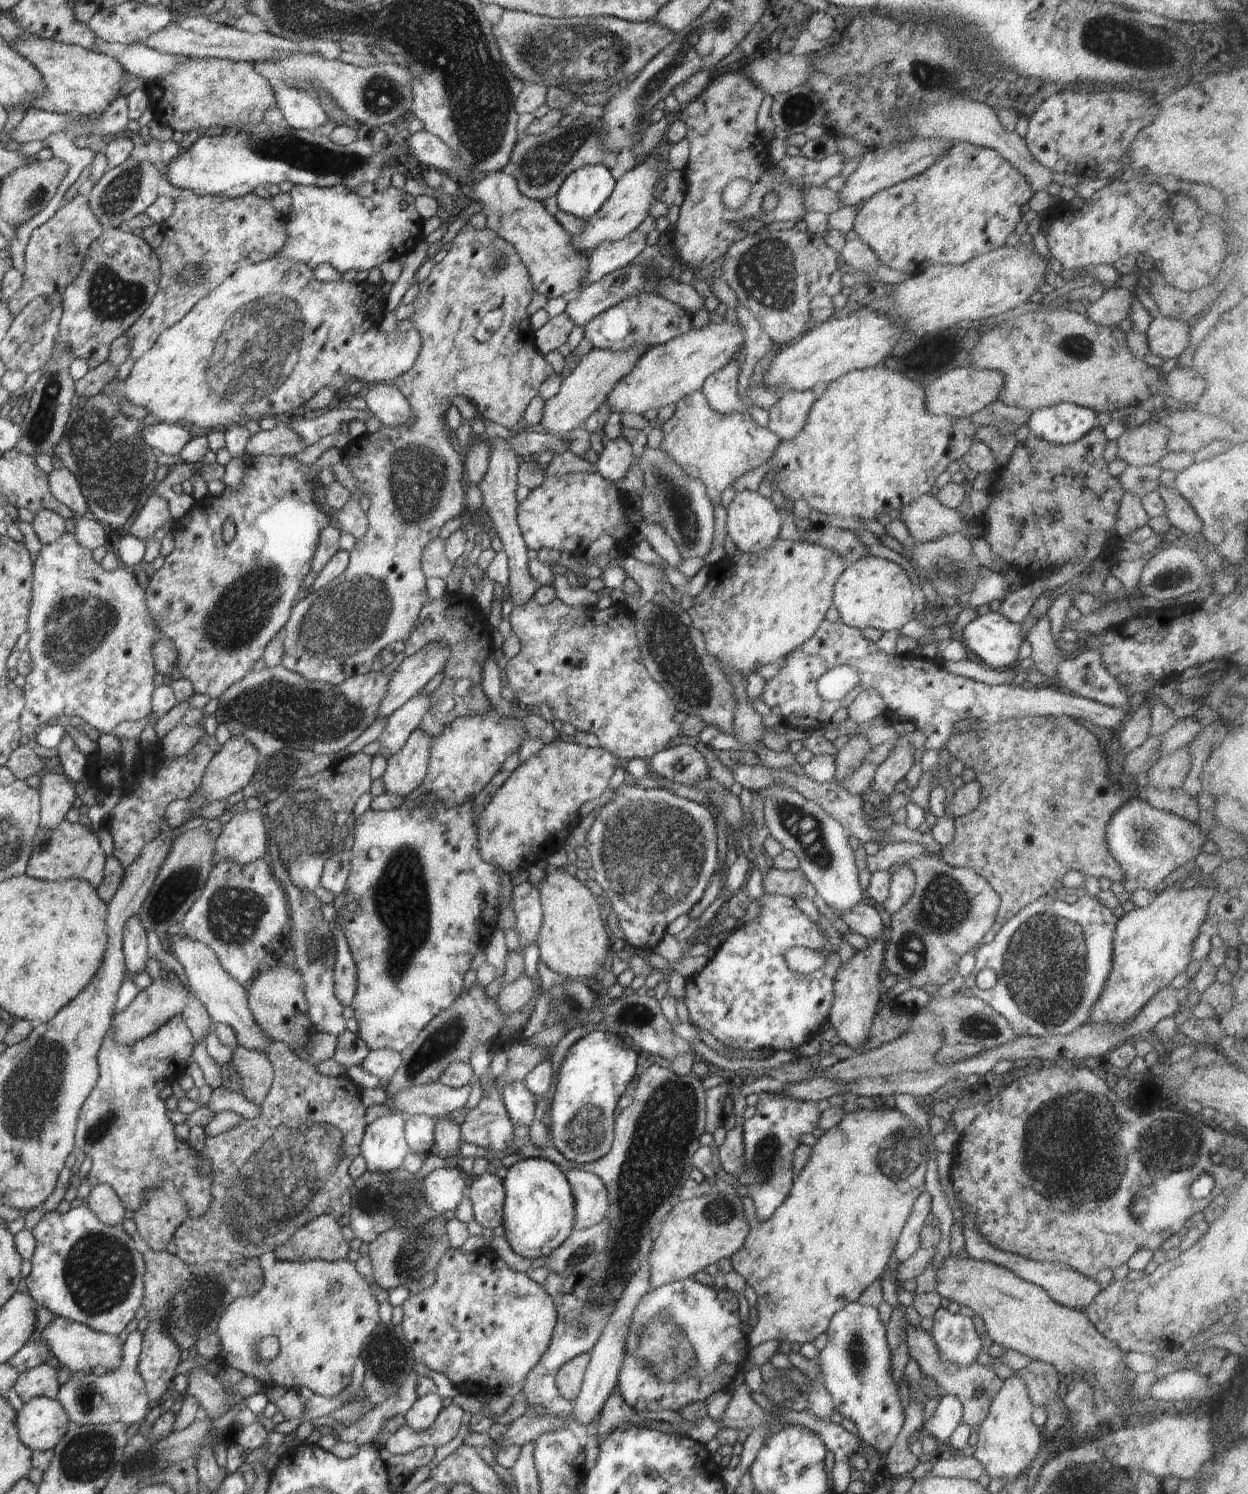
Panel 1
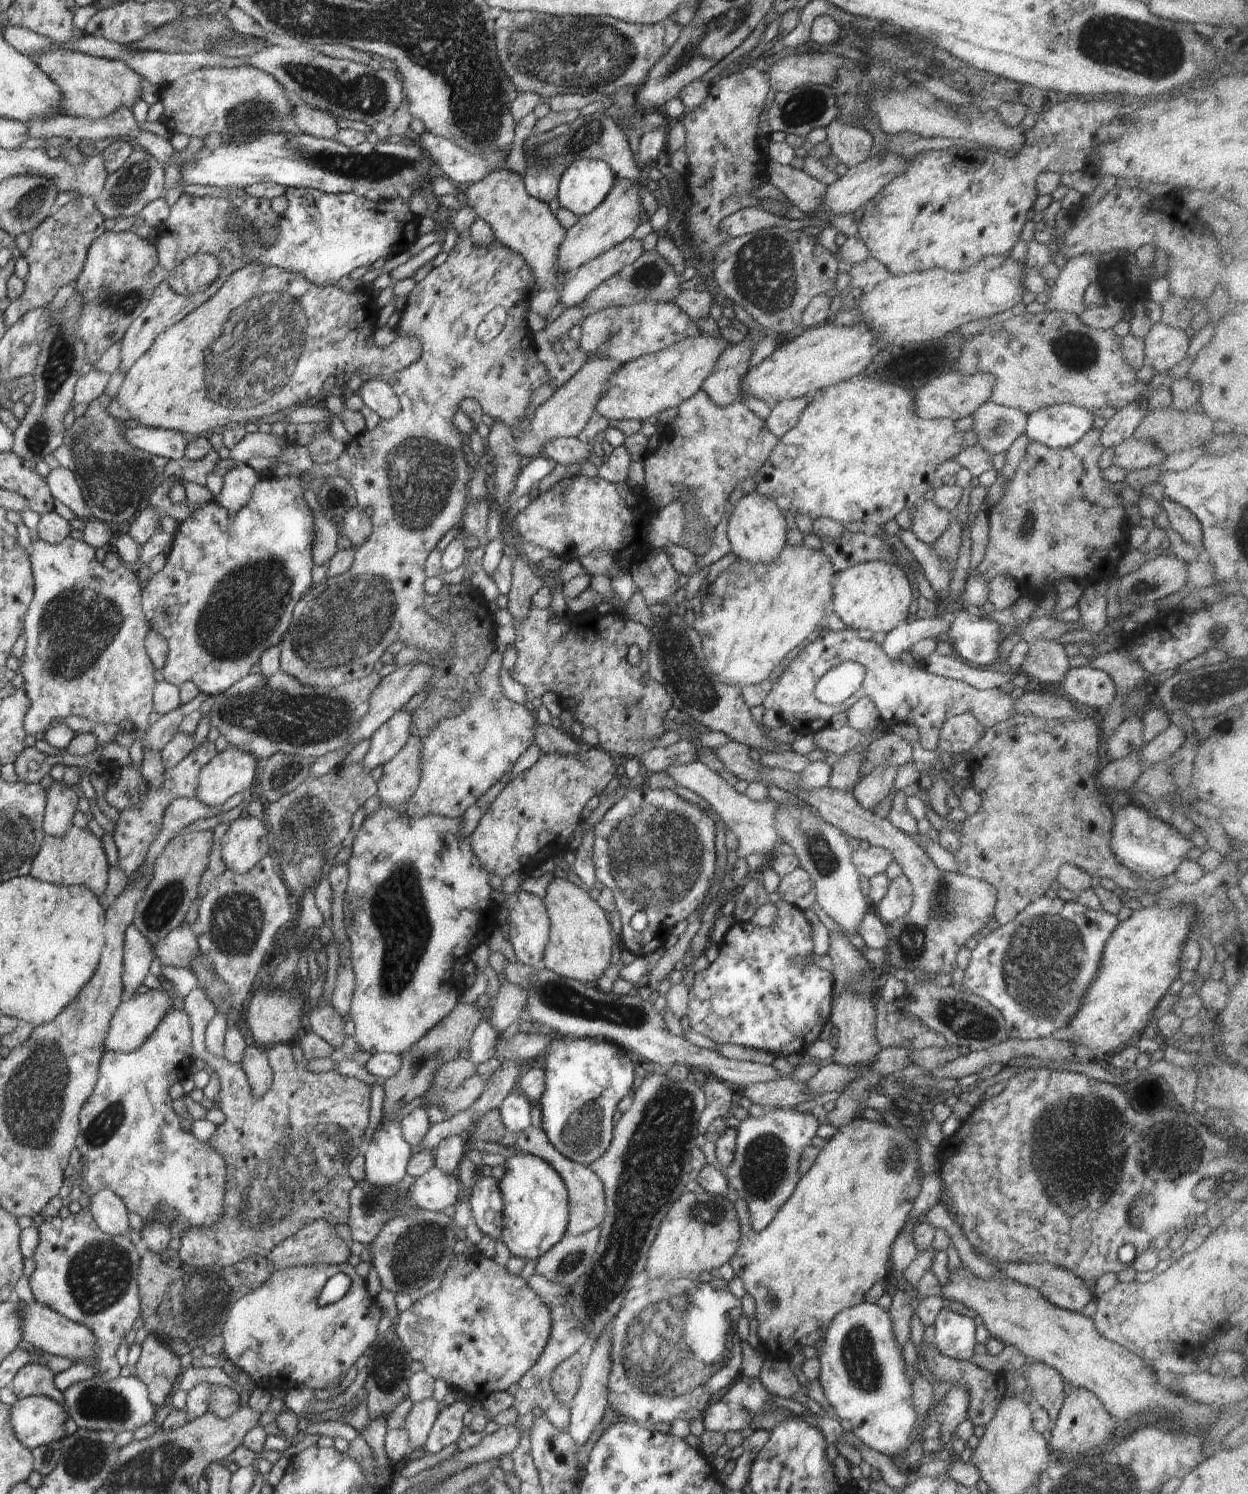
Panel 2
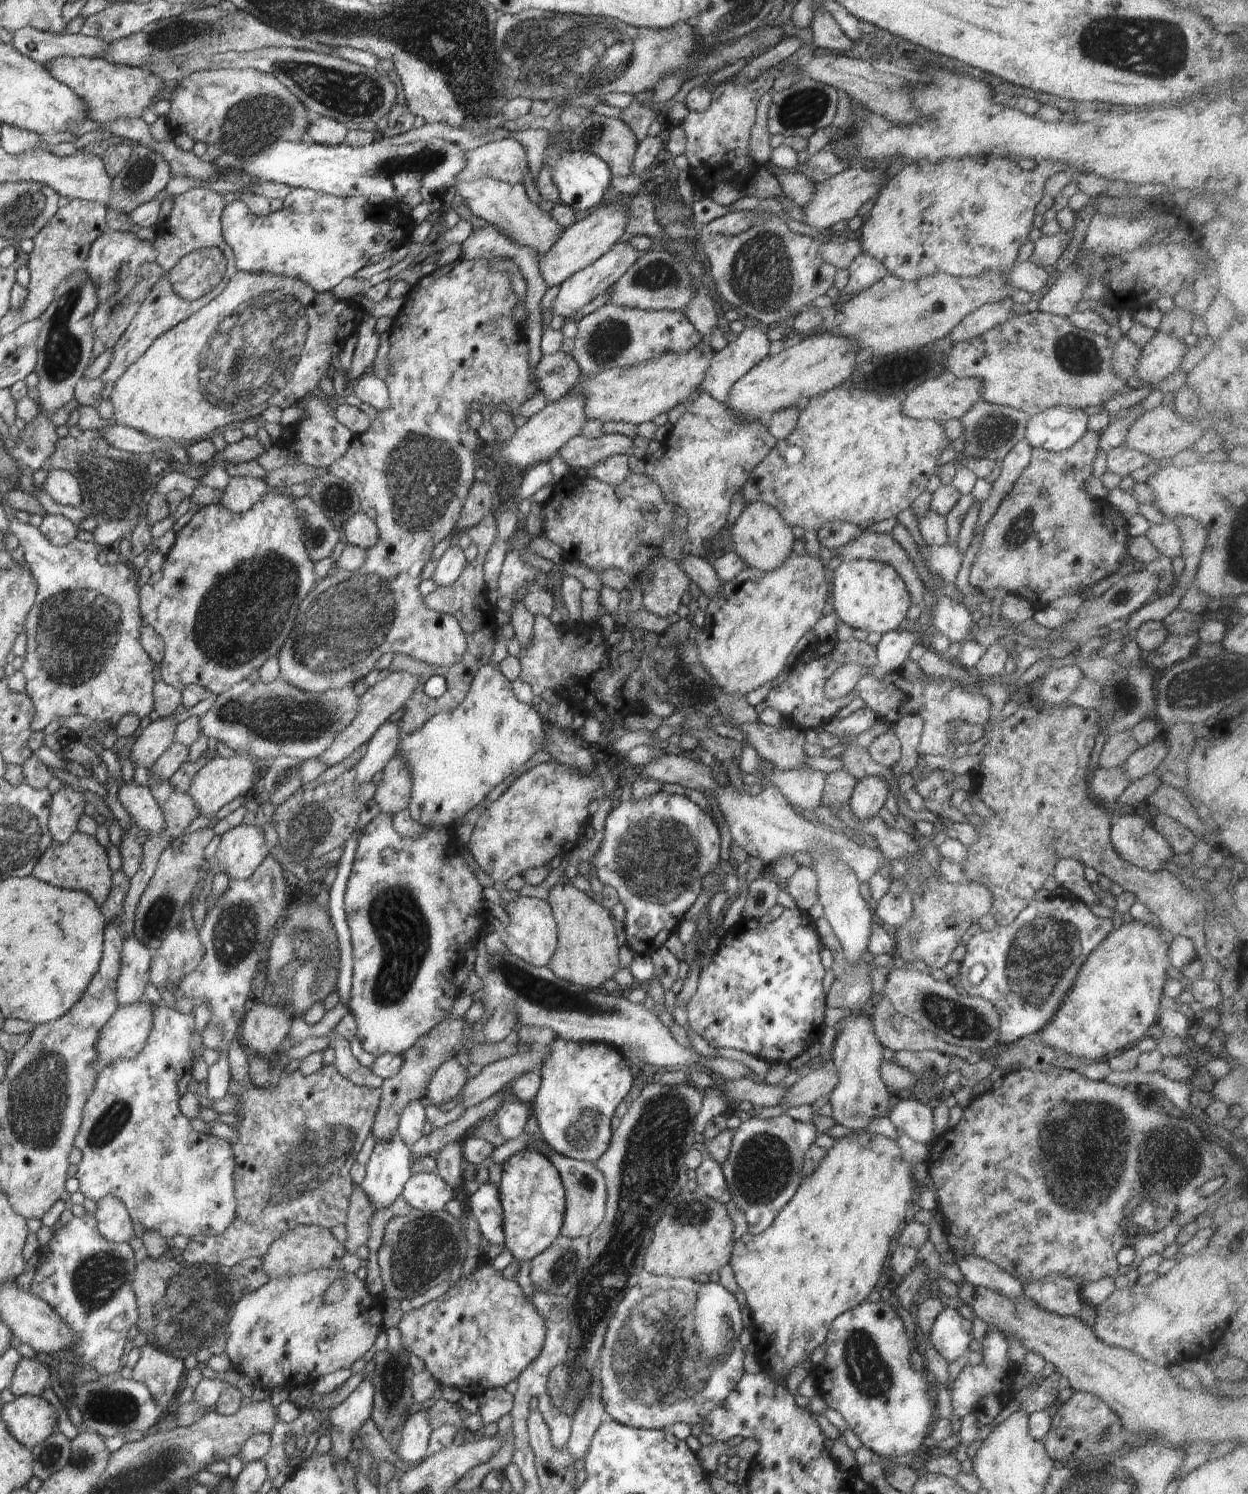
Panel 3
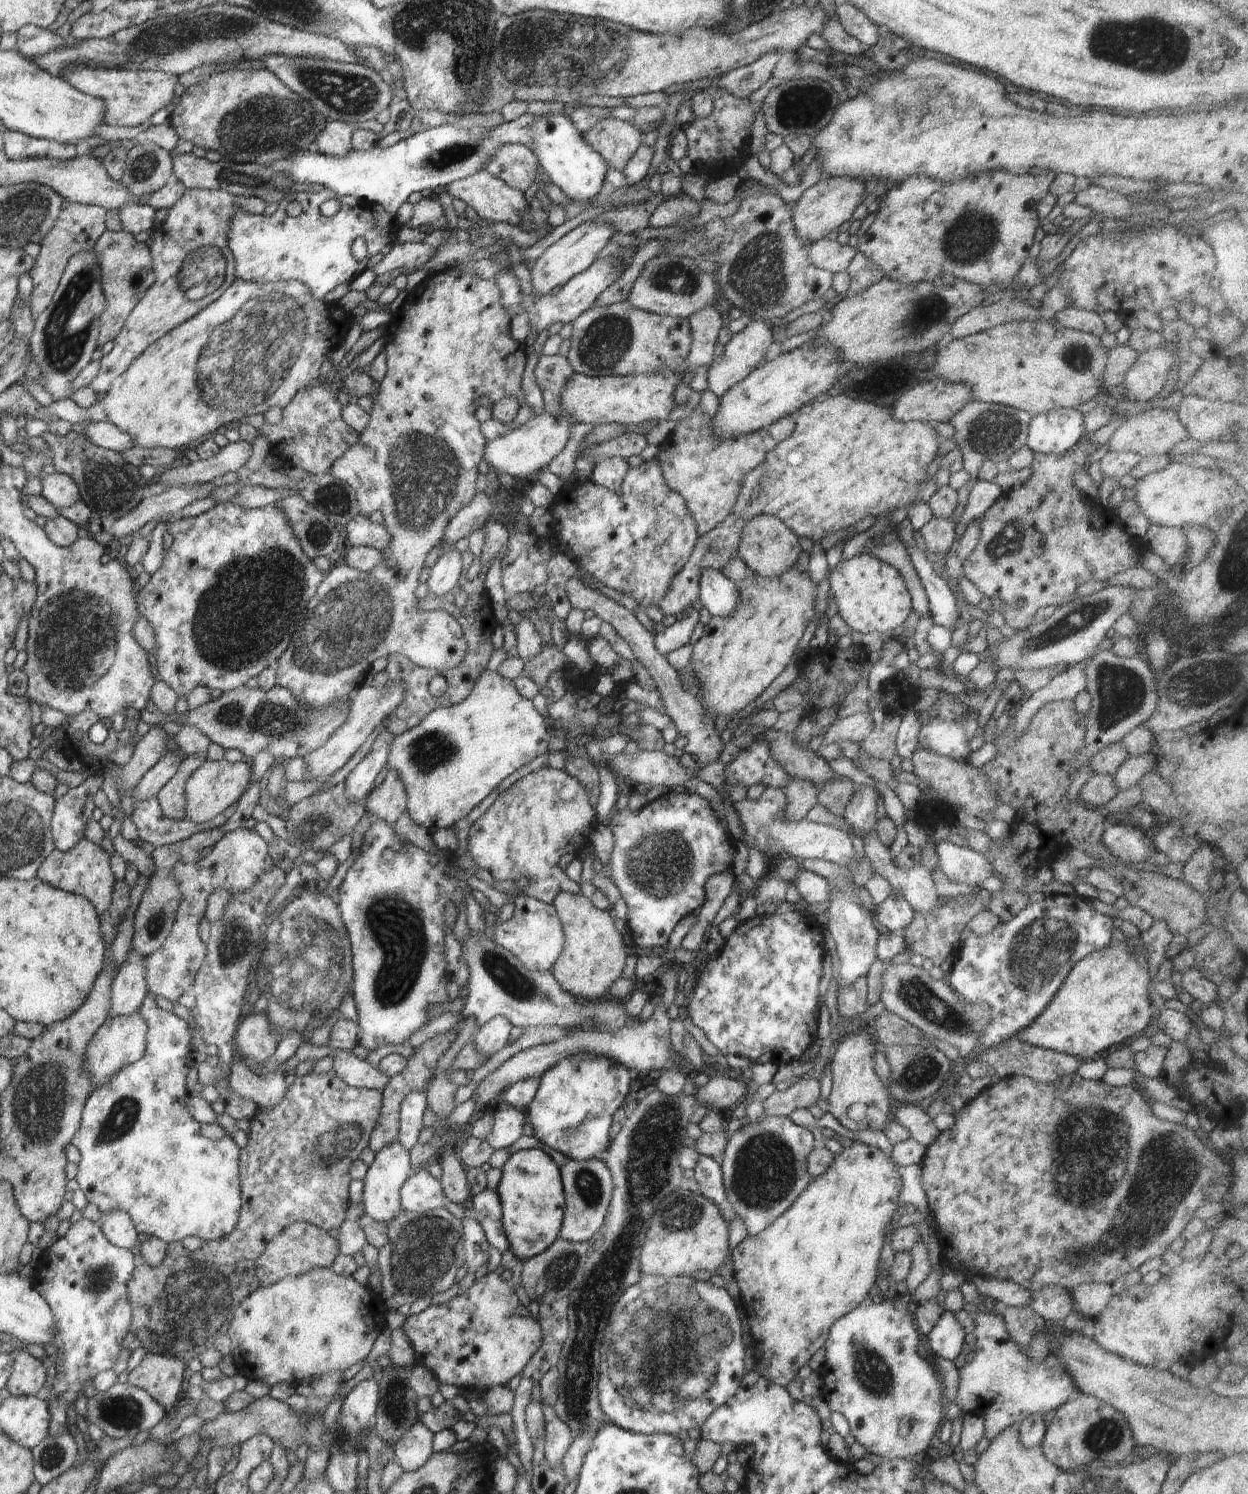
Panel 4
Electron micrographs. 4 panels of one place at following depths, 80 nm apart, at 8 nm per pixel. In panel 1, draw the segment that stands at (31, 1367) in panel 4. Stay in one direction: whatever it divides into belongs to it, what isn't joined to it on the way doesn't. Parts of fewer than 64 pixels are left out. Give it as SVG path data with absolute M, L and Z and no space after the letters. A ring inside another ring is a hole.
M42 1363L21 1372L13 1388L23 1403L36 1397L57 1399L59 1393L57 1370L47 1363Z

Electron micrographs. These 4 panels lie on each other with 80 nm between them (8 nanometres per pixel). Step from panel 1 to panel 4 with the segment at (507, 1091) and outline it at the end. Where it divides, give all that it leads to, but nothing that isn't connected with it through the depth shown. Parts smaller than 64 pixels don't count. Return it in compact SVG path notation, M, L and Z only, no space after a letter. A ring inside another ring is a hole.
M500 1105L494 1115L492 1133L485 1143L489 1148L508 1149L522 1136L522 1128L526 1124L525 1111L510 1105Z

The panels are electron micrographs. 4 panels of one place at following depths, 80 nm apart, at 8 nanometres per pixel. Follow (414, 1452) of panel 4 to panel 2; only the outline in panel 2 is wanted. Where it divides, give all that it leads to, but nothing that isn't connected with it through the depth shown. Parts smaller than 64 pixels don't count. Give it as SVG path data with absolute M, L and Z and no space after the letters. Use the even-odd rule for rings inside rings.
M433 1398L412 1404L404 1424L409 1434L410 1451L425 1446L428 1433L440 1411L438 1401Z

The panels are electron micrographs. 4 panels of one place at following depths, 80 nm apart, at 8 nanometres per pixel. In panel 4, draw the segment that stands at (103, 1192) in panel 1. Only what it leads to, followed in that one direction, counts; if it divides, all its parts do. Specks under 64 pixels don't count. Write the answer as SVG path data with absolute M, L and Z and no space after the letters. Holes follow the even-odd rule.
M114 1209L103 1214L102 1223L99 1227L108 1242L114 1246L131 1250L137 1243L136 1236L139 1232L126 1211Z

